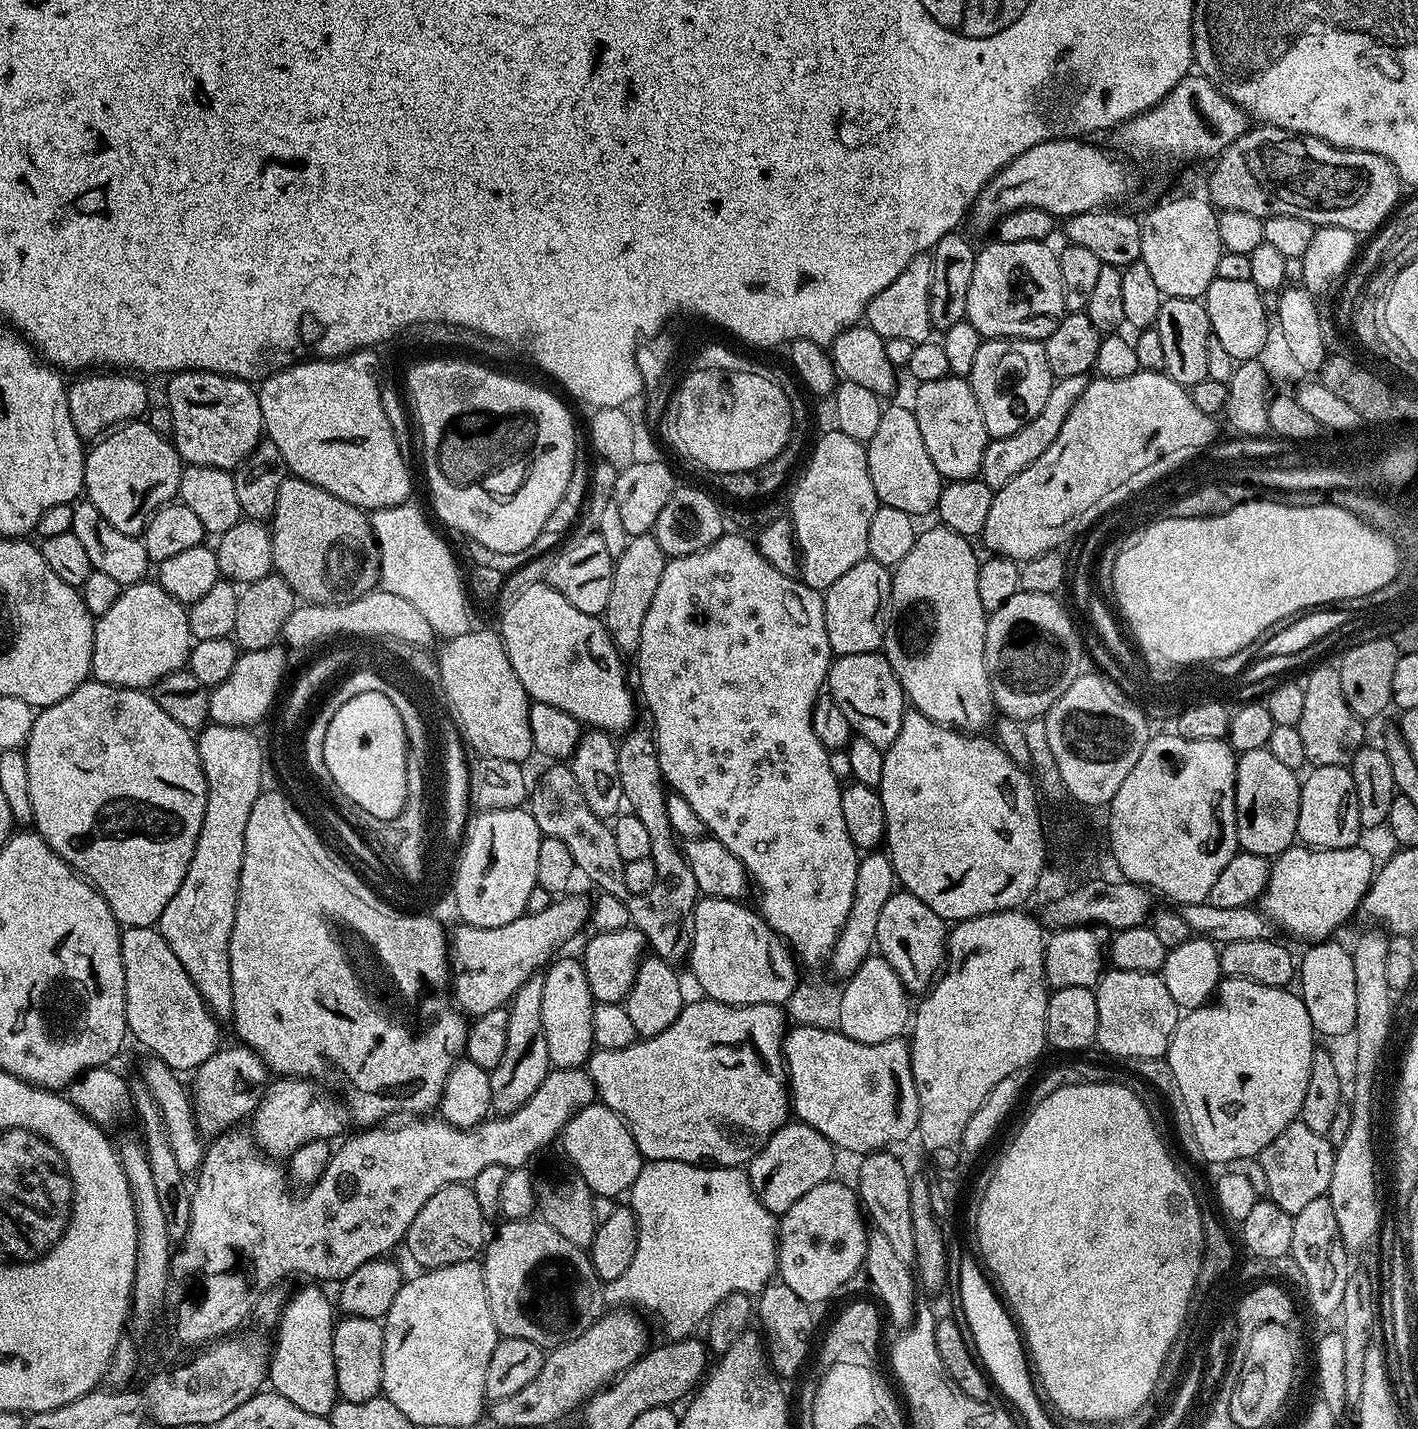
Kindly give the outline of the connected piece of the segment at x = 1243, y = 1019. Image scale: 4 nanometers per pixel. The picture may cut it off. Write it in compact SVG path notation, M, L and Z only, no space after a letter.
M1224 978L1218 985L1215 1002L1191 1009L1181 1015L1176 1025L1166 1059L1190 1112L1200 1156L1212 1164L1228 1166L1231 1160L1244 1162L1259 1157L1260 1151L1270 1146L1286 1126L1297 1123L1302 1098L1306 1098L1306 1086L1310 1082L1314 1029L1303 1000L1295 991L1288 991L1292 990Z

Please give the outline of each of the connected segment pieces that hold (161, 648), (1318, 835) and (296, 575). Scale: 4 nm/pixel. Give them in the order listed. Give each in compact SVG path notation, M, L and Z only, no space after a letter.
M141 582L127 585L121 591L118 602L106 610L95 621L94 650L92 651L91 679L103 684L113 684L116 688L151 689L163 676L185 667L188 653L194 643L188 629L188 609L179 604L159 582Z
M1345 766L1313 767L1300 785L1296 835L1309 848L1355 848L1361 843L1358 794L1354 778Z
M289 475L282 482L278 490L278 502L270 517L270 531L272 533L272 567L284 581L292 587L301 601L314 604L344 604L347 600L353 600L364 595L364 591L352 586L352 570L356 566L354 552L340 550L338 554L328 550L338 538L344 538L342 526L356 526L368 521L369 517L361 509L353 504L348 504L342 498L314 486L310 482L300 480L297 476Z

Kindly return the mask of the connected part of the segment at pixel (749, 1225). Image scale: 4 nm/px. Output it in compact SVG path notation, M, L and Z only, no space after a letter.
M653 1160L645 1163L638 1174L630 1189L631 1196L630 1207L636 1215L634 1258L620 1277L603 1285L602 1291L609 1305L627 1306L637 1313L657 1312L664 1319L665 1337L691 1337L695 1333L692 1331L707 1321L710 1306L717 1300L735 1292L759 1294L777 1271L778 1220L756 1197L743 1167Z

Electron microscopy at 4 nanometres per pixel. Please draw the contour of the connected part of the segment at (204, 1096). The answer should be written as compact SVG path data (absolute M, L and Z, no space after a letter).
M227 1046L221 1047L213 1056L206 1058L206 1062L202 1062L202 1066L198 1066L194 1069L194 1077L196 1081L190 1084L190 1095L194 1101L194 1111L196 1113L196 1127L200 1129L201 1133L208 1134L208 1132L214 1130L212 1133L219 1134L225 1130L231 1129L233 1126L241 1123L240 1119L251 1117L255 1113L256 1107L260 1105L260 1099L264 1097L264 1092L268 1089L270 1083L270 1069L264 1060L259 1056L253 1048L247 1046L235 1046L236 1048L227 1048Z

